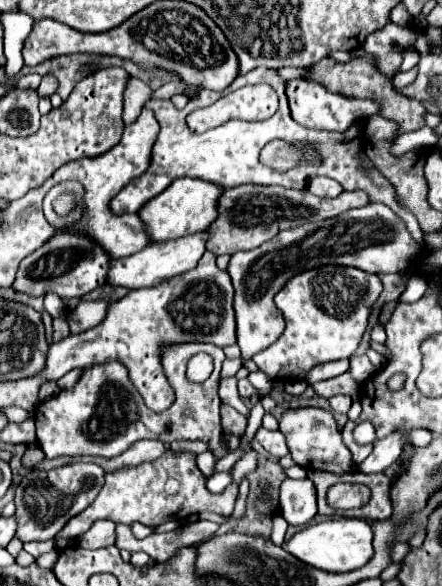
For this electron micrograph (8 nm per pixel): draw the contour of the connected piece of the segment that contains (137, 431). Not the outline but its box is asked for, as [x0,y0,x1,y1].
[36,343,226,459]

